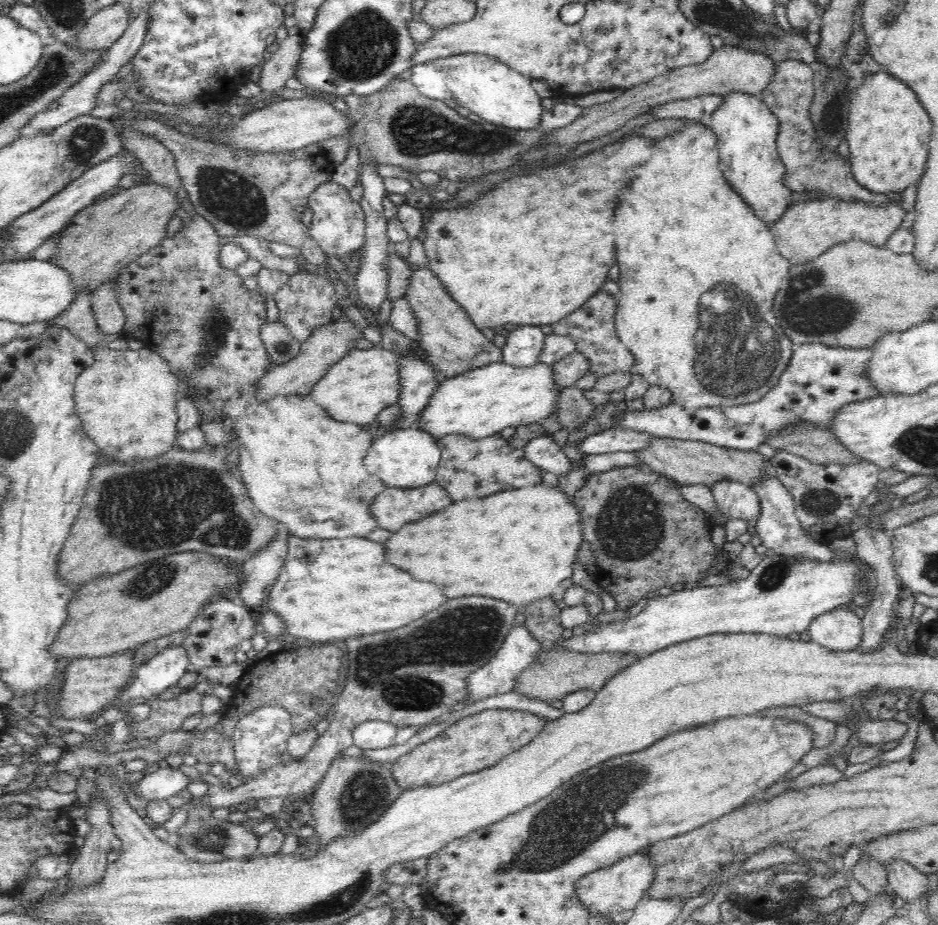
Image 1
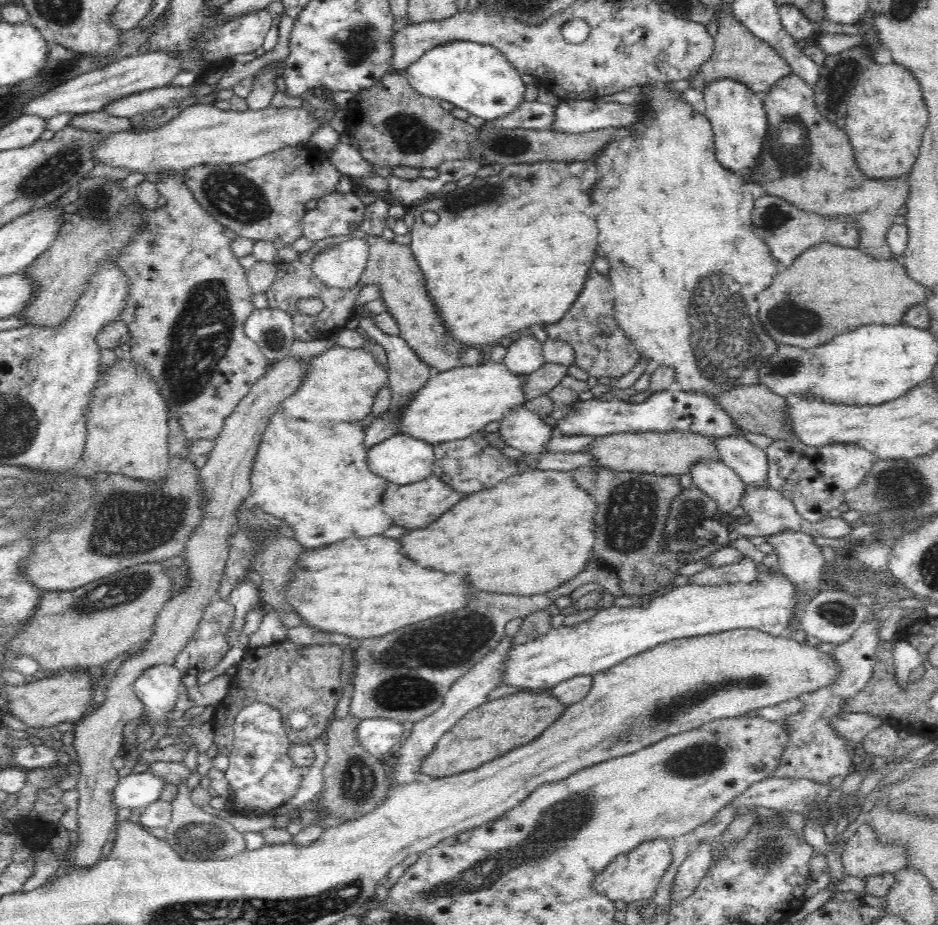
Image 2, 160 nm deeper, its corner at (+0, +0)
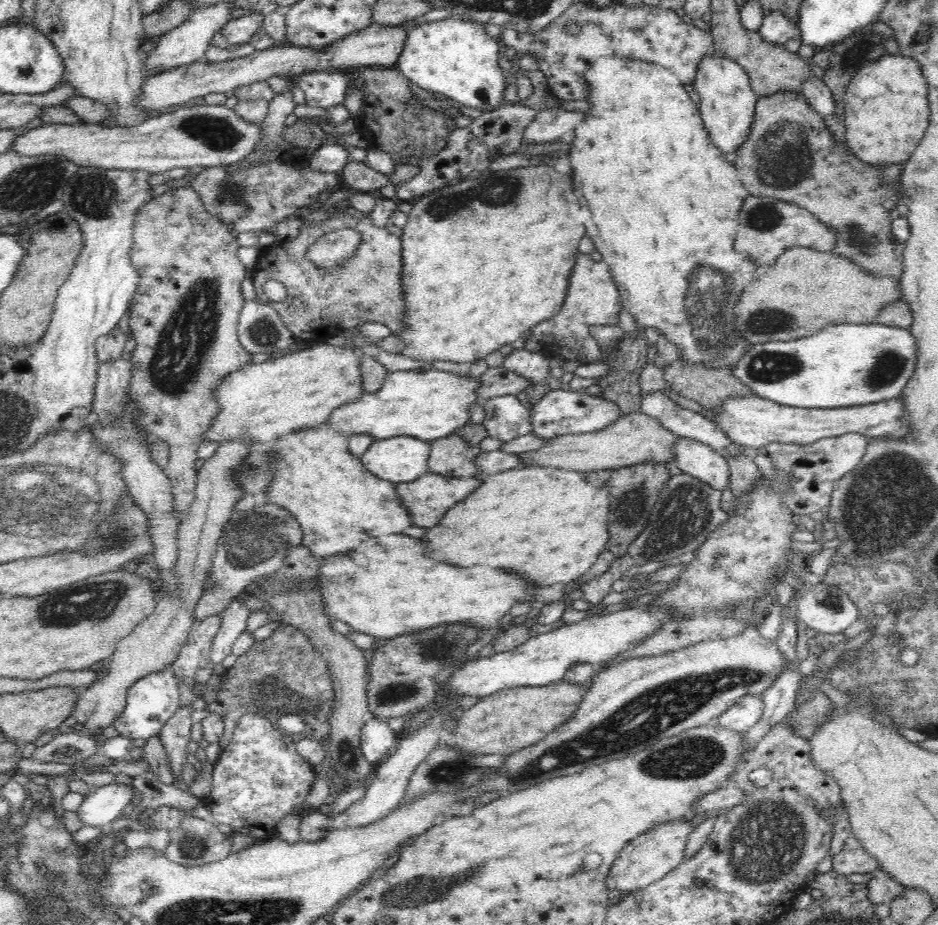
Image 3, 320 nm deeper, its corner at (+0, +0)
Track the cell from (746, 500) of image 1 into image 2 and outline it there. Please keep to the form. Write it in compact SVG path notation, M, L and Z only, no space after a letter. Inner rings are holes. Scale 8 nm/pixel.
M699 460L689 472L692 482L718 503L718 510L730 514L740 512L739 500L745 491L741 476L722 461Z

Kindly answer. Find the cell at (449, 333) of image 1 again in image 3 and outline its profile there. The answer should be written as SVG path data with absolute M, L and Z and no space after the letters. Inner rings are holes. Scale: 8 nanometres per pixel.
M338 207L333 215L319 225L300 225L299 235L293 241L282 240L272 248L258 250L259 258L253 270L253 285L257 298L261 303L269 305L280 315L282 323L288 327L296 341L308 343L322 343L340 332L358 327L359 325L374 322L382 324L392 334L402 336L404 332L404 318L406 318L406 297L402 293L401 272L403 271L402 240L398 235L392 234L388 229L378 228L368 213L362 213L354 207ZM341 228L351 228L361 234L360 244L356 252L344 261L337 269L326 271L316 267L308 257L307 250L324 234ZM268 279L275 279L286 287L286 300L273 302L262 295L262 288Z

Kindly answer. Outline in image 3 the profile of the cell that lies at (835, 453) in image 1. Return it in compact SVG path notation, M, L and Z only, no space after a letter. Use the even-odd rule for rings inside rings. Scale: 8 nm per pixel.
M680 352L679 357L663 370L664 380L670 385L670 388L679 395L685 396L690 400L695 400L708 410L716 410L727 398L743 397L754 395L753 390L742 384L737 376L732 374L729 368L705 368L702 364L695 366L689 364Z

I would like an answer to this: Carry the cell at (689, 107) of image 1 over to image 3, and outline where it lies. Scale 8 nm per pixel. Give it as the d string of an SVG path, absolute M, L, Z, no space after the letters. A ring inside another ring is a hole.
M560 106L541 109L523 132L523 144L544 144L571 137L576 125L585 119L585 112L566 111Z

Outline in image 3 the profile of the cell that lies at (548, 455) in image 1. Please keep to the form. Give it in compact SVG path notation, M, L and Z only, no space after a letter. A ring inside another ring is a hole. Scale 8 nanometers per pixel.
M498 395L482 402L485 412L485 421L483 423L488 437L498 439L503 442L514 440L518 436L532 434L531 411L522 405L522 402L516 395Z

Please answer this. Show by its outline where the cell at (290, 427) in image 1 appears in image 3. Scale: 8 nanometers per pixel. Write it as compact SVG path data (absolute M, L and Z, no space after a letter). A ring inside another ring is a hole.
M322 424L318 427L299 429L298 431L280 436L269 445L278 466L274 468L274 482L264 490L258 498L260 501L274 503L286 509L298 521L303 532L302 545L308 547L314 556L328 558L336 554L346 554L358 548L364 540L376 538L382 534L402 534L412 526L412 520L402 501L396 493L396 483L379 479L362 464L360 456L349 451L350 437L338 433Z

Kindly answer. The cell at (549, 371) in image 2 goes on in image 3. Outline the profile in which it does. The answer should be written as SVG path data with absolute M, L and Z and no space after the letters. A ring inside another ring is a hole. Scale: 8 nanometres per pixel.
M488 367L488 370L479 377L479 385L475 388L475 393L477 400L483 402L498 395L516 395L532 384L536 382L526 380L504 367Z

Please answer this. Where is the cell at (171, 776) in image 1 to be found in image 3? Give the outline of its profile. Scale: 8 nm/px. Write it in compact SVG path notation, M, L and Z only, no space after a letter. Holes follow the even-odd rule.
M120 783L93 788L90 794L84 795L84 802L75 813L91 833L99 832L108 828L123 814L124 808L134 802L134 790L132 785Z

